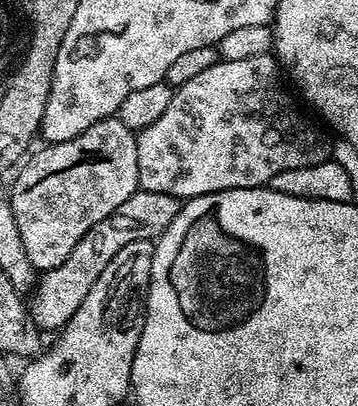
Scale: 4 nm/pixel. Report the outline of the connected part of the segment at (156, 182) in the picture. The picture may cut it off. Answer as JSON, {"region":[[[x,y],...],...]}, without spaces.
{"region":[[[272,52],[251,59],[223,61],[218,59],[207,71],[199,71],[195,79],[187,79],[173,90],[167,111],[137,133],[140,188],[163,191],[178,199],[188,199],[228,189],[260,189],[268,186],[279,171],[311,167],[326,160],[327,141],[308,121],[301,117],[295,102],[281,86],[279,62]]]}

